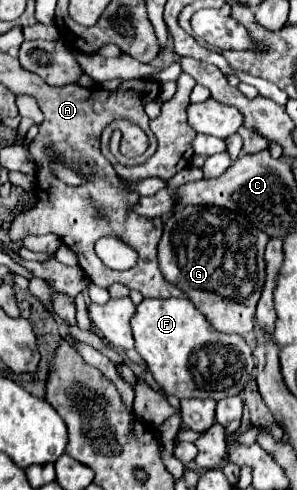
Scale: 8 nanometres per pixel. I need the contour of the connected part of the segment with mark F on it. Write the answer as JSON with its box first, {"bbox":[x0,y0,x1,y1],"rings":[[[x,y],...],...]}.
{"bbox":[131,299,255,401],"rings":[[[143,299],[131,319],[131,329],[135,339],[135,351],[143,357],[155,381],[167,395],[175,395],[179,399],[199,397],[219,401],[231,395],[239,395],[251,379],[255,363],[247,341],[241,335],[225,335],[215,331],[205,315],[199,313],[189,299]]]}

